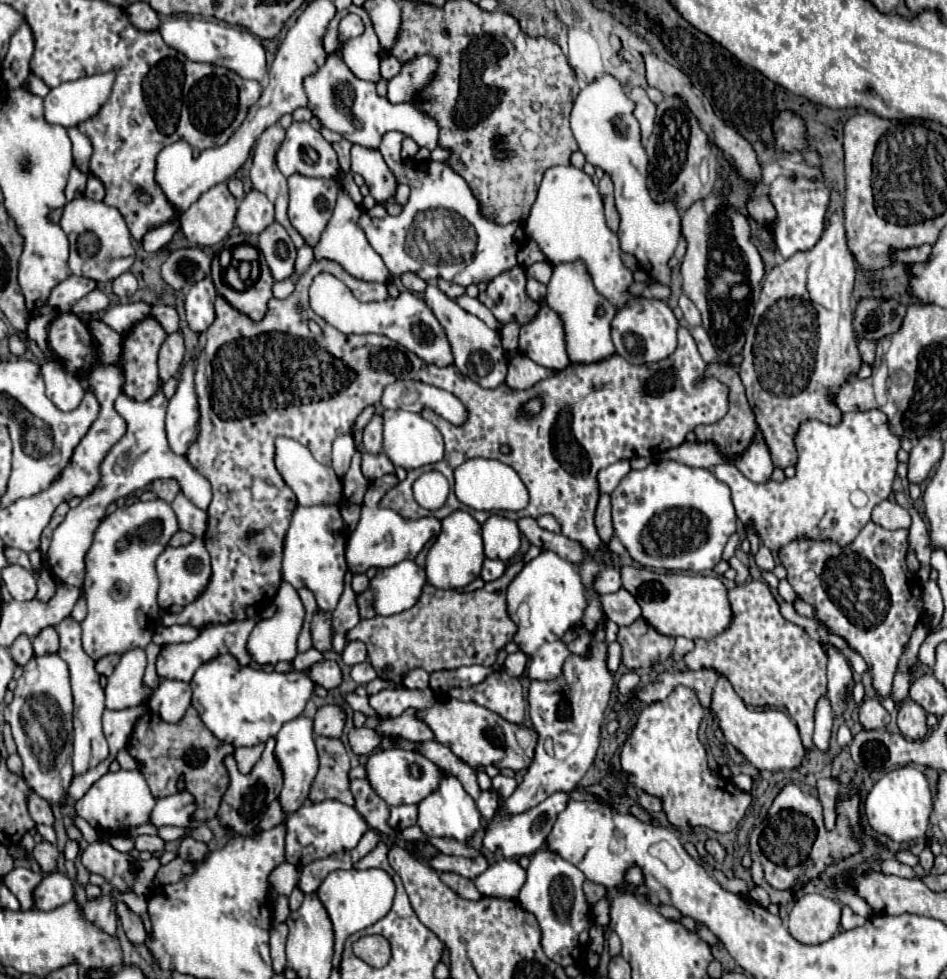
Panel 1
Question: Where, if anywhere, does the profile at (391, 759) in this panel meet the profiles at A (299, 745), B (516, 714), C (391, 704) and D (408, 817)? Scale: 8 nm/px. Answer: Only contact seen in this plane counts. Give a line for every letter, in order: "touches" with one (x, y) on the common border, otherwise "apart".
A: apart
B: apart
C: apart
D: touches (404, 803)

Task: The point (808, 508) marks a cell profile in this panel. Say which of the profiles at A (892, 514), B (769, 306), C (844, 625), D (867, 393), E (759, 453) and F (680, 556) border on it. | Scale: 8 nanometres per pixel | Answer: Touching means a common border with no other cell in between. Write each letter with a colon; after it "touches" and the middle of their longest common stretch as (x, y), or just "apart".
A: touches (876, 505)
B: touches (804, 421)
C: touches (825, 538)
D: touches (861, 410)
E: touches (747, 477)
F: touches (729, 491)

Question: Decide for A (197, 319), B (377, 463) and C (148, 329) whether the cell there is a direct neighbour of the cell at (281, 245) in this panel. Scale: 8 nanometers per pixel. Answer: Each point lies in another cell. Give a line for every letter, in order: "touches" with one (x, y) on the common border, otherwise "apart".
A: apart
B: apart
C: apart

